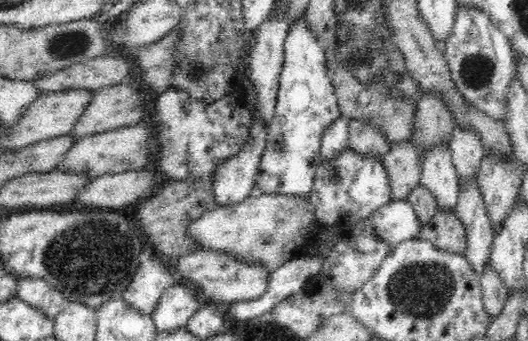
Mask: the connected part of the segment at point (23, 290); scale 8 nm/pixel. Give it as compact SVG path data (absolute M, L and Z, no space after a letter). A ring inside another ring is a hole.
M33 277L17 280L17 296L53 320L62 311L66 300L64 294L50 286L47 281Z

